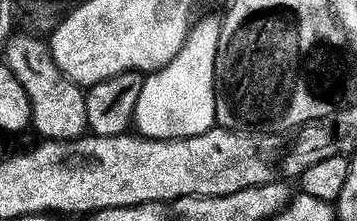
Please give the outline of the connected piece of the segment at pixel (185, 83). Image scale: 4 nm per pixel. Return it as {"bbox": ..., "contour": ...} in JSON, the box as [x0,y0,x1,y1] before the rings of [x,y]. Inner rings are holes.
{"bbox":[133,18,219,139],"contour":[[[199,18],[196,25],[191,26],[190,36],[176,57],[143,78],[134,110],[133,126],[137,134],[147,139],[183,139],[215,126],[214,62],[218,52],[219,26],[217,18]]]}

